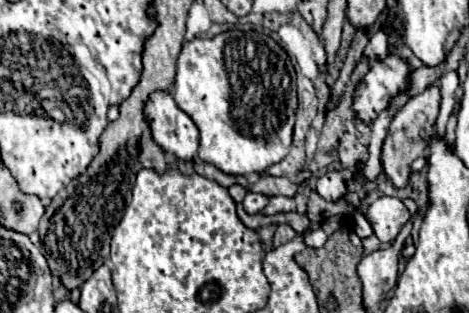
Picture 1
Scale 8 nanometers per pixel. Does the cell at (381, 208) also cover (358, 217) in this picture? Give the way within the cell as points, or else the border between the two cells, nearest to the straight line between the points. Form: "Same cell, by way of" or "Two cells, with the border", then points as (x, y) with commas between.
Two cells, with the border (365, 215), (365, 217), (367, 218), (367, 220), (369, 220), (371, 226), (373, 227), (373, 232), (375, 232), (374, 235)

